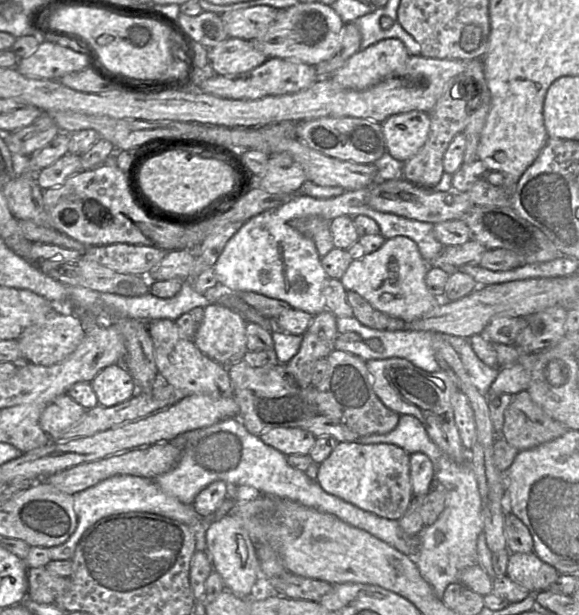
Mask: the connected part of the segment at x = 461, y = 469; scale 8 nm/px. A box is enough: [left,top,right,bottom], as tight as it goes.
[360,415,483,599]

